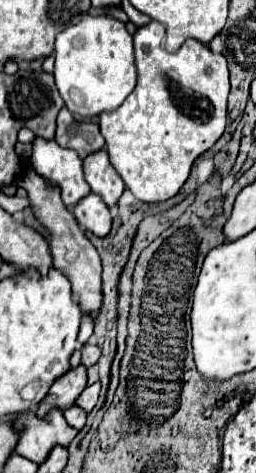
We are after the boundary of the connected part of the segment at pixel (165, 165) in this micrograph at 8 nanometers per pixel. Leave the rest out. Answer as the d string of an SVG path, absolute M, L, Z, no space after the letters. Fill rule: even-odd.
M150 22L136 30L134 56L138 68L138 84L122 106L118 106L108 114L100 114L100 130L106 140L106 152L110 156L110 162L116 168L116 172L122 176L126 188L130 188L132 194L142 202L162 202L178 194L178 190L182 188L182 184L190 174L192 162L208 148L212 148L224 132L226 112L202 112L202 110L206 110L206 102L208 102L206 94L210 94L210 90L214 90L216 84L222 84L220 88L230 92L228 64L222 54L214 54L208 46L192 38L184 42L178 52L174 54L166 52L164 26L160 22ZM178 78L180 78L180 94L196 94L194 96L198 106L196 112L178 112Z

